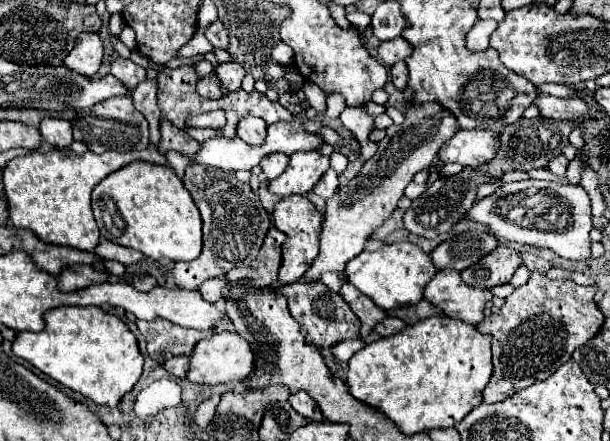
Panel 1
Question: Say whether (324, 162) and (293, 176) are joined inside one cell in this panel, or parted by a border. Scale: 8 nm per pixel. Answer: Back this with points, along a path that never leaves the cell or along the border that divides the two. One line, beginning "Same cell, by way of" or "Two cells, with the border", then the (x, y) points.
Same cell, by way of (309, 170)

